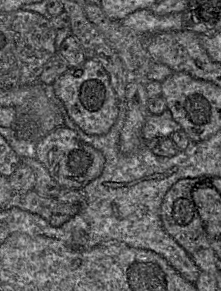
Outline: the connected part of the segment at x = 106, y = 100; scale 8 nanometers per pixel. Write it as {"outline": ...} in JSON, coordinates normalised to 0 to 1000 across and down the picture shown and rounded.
{"outline":[[[389,203],[376,220],[308,234],[235,292],[312,402],[371,450],[403,464],[471,464],[493,454],[534,402],[534,340],[489,251],[443,210]]]}

